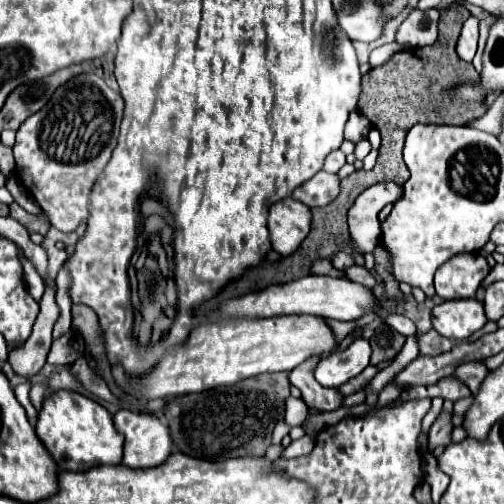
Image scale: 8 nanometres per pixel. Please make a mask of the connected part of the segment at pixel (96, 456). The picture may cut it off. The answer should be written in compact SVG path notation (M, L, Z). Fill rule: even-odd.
M55 390L47 396L39 410L37 436L43 446L51 452L61 470L89 470L103 464L121 464L123 458L123 436L115 430L111 414L95 400L75 390Z

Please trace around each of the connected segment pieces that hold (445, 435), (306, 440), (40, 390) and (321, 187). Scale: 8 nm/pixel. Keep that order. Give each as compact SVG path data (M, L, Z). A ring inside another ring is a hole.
M441 410L441 414L437 416L437 420L433 422L431 430L429 430L429 446L437 448L437 446L449 446L451 444L451 432L453 432L453 422L451 422L453 414L447 414Z
M303 436L295 442L291 442L285 450L283 450L283 458L299 458L299 456L307 456L313 450L315 442L311 436Z
M33 384L33 386L31 386L31 390L29 390L29 400L31 400L31 404L35 406L35 410L41 408L41 402L43 402L43 398L45 398L47 394L49 394L47 386L43 386L43 384Z
M321 170L311 180L301 184L299 188L295 188L293 198L297 198L299 202L307 204L309 208L313 208L313 206L331 204L339 196L339 192L341 192L339 176Z

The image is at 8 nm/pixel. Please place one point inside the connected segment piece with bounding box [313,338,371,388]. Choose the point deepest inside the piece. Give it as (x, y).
(333, 370)

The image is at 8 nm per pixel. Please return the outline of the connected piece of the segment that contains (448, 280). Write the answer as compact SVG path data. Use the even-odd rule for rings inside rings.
M479 252L459 254L447 260L435 274L435 290L443 300L473 298L483 278L489 274L489 264Z

